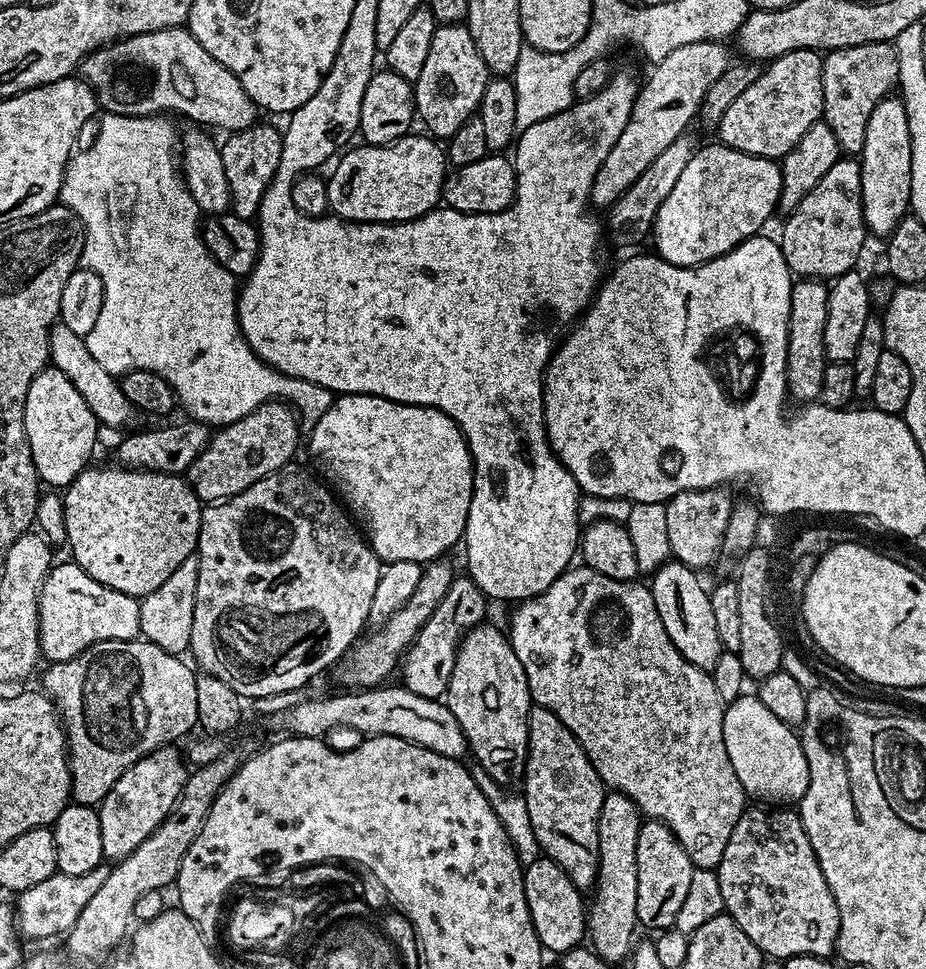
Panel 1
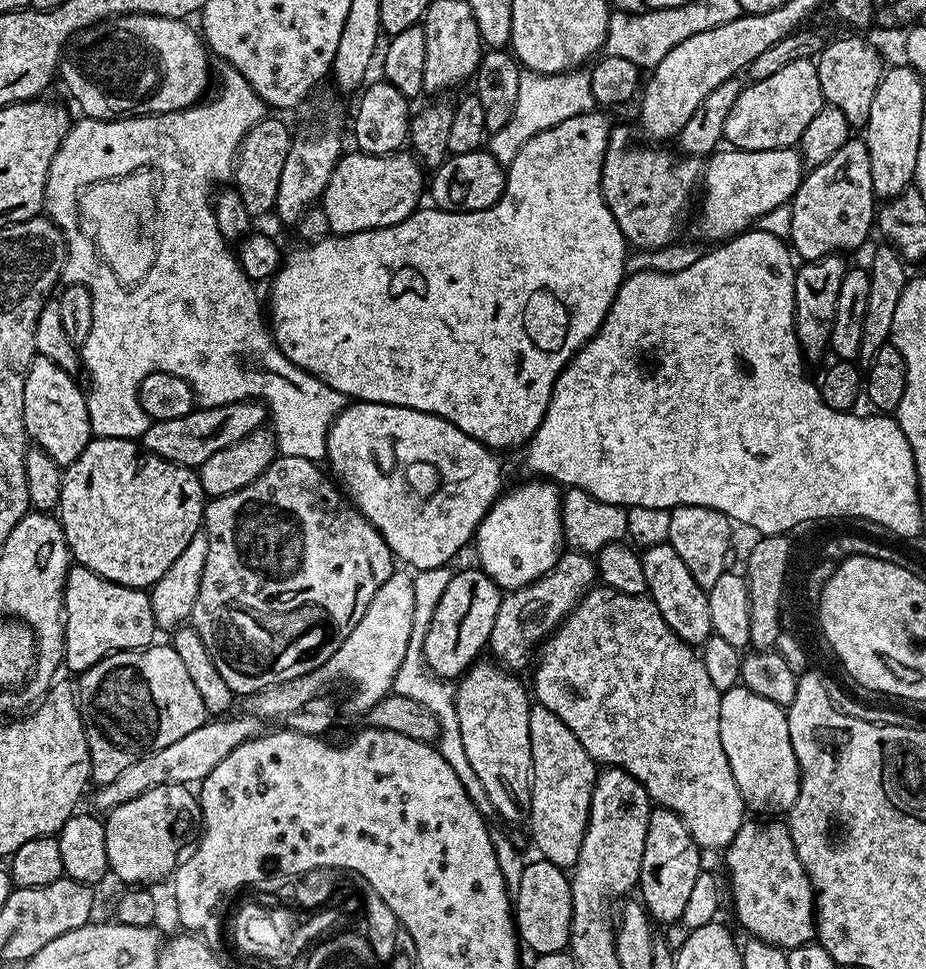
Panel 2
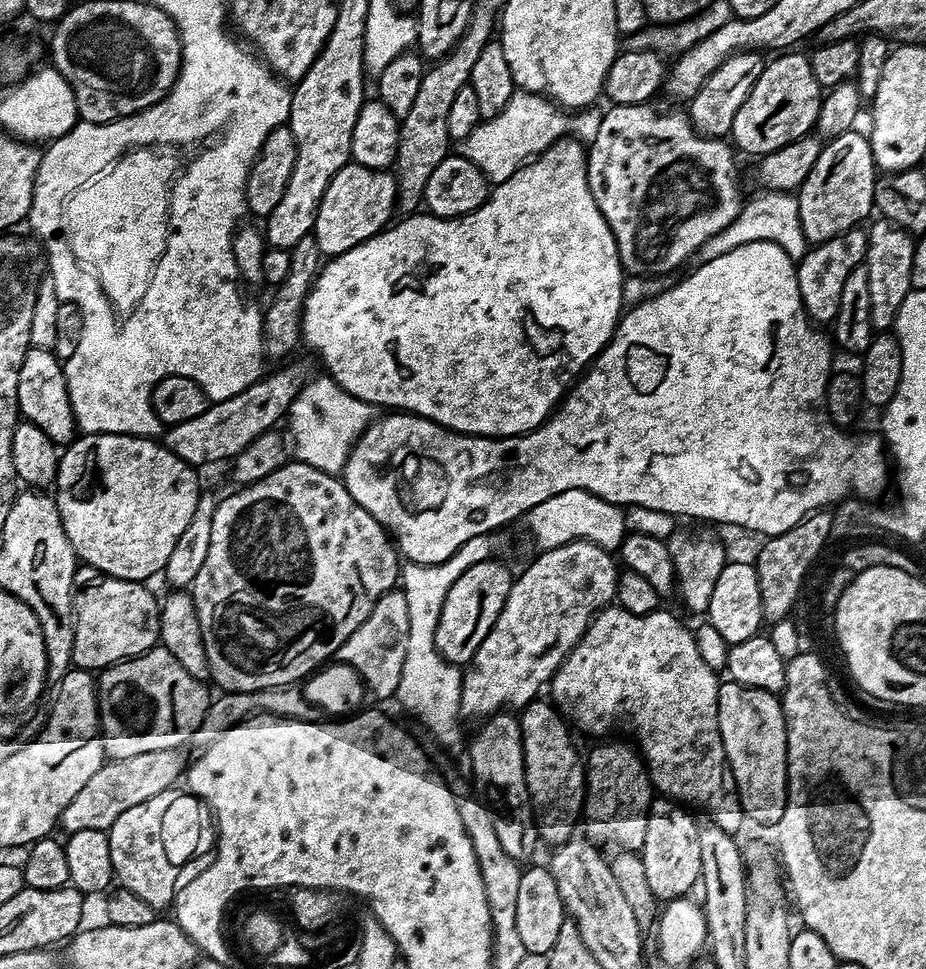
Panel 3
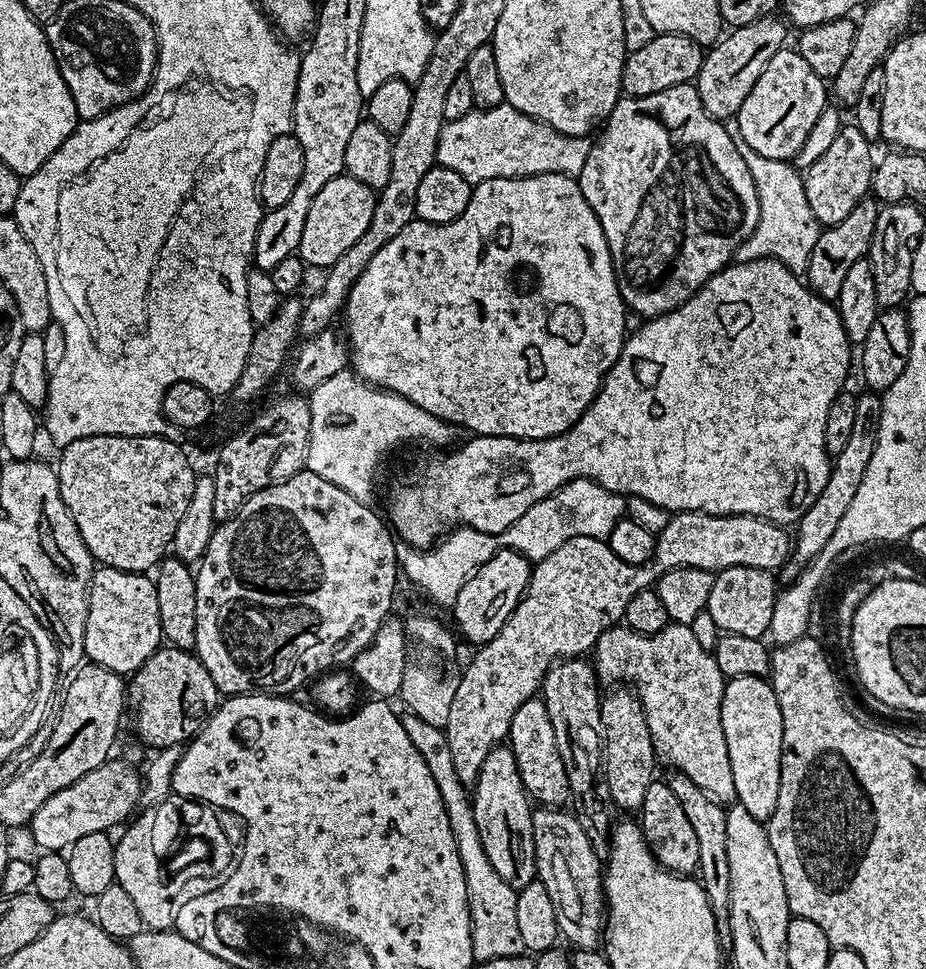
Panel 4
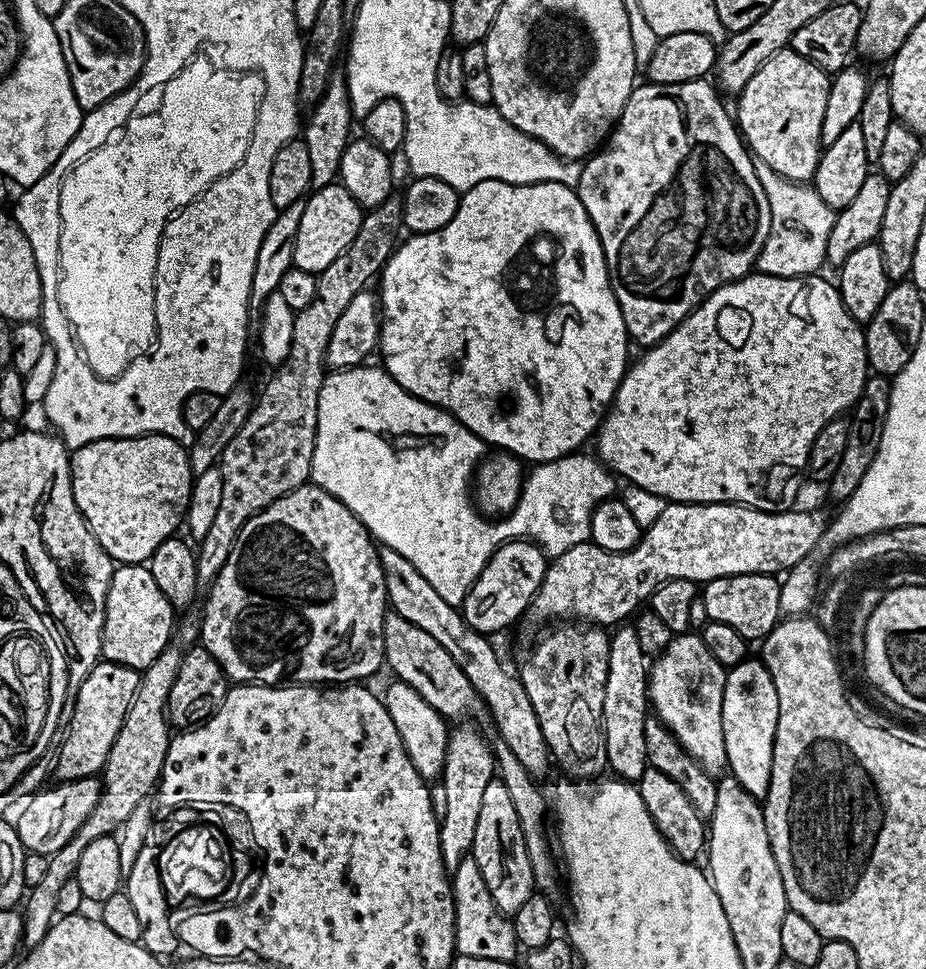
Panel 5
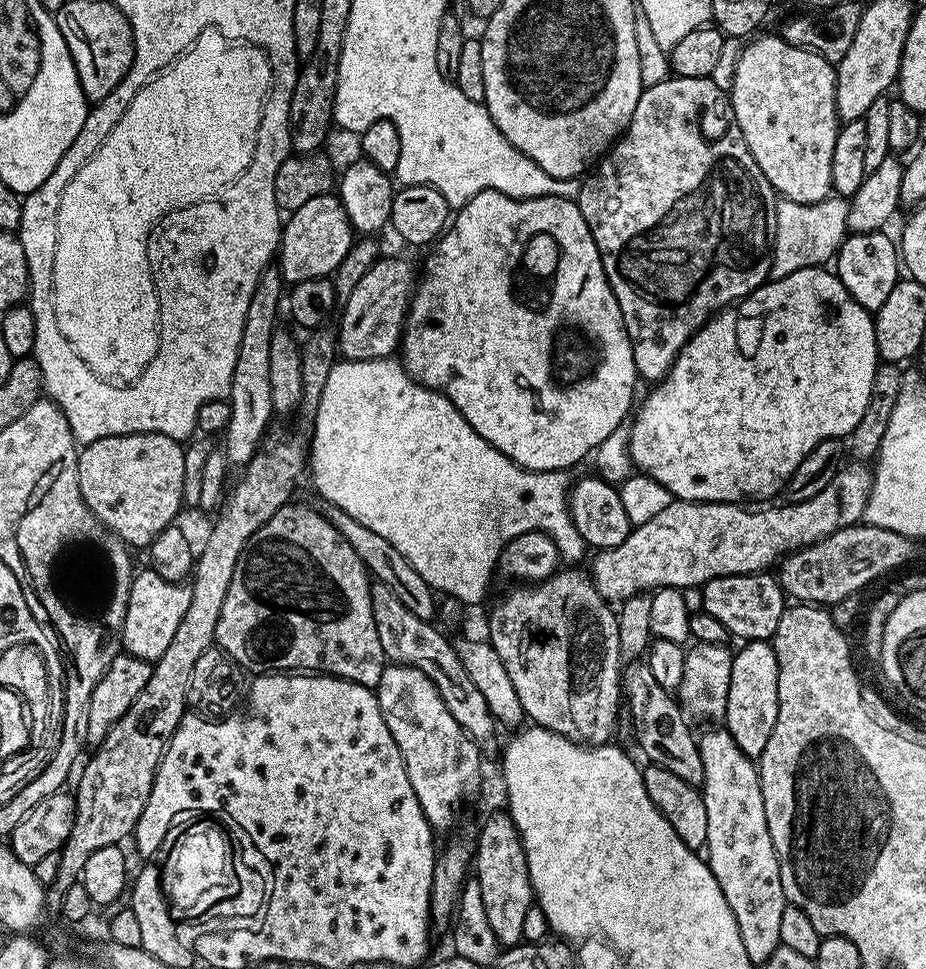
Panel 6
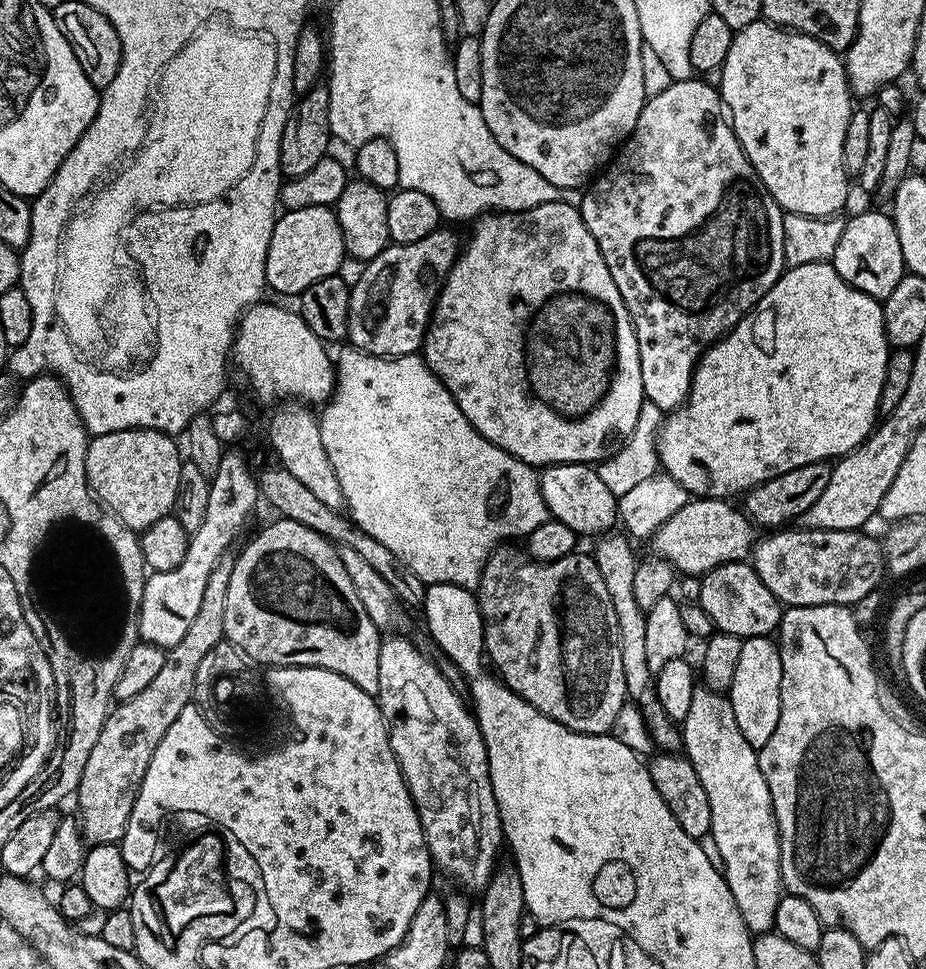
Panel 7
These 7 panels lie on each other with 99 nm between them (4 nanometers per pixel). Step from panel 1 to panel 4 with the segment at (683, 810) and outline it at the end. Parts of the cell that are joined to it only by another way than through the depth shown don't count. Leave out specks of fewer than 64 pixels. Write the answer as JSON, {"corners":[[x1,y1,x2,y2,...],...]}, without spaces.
{"corners":[[669,623,662,631,653,636,643,636,626,626,607,628,600,636,594,649,595,663,624,664,624,676,634,685,644,713,646,726,650,726,652,744,656,747,656,755,669,765,669,769,686,774,702,790,710,794,720,804,731,805,736,800,734,790,734,770,730,770,730,754,726,750,726,734,722,734,722,694,726,677,718,670,715,655,702,650,700,643,694,638,694,630,687,624]]}

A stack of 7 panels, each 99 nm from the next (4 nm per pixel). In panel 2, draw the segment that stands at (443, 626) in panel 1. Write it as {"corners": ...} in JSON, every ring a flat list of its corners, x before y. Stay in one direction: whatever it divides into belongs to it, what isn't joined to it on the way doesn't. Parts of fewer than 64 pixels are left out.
{"corners":[[472,566,465,572,457,571,452,577,434,618,424,643,424,657,433,676,441,680,455,681,477,663,480,651,488,648,490,630,494,630,494,614,502,599,502,589,496,585,479,567]]}

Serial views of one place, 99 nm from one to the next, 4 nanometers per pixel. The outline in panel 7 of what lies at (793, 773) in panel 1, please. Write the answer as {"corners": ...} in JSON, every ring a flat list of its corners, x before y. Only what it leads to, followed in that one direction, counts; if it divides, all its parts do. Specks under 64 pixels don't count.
{"corners":[[771,635,747,637,742,643,742,654,738,654,738,667,734,669,732,686,726,695,732,701,734,719,738,721,738,730,742,730,742,738,746,738,754,749,766,746,766,742,770,742,770,734,774,734,774,726,778,726,781,690,779,643]]}

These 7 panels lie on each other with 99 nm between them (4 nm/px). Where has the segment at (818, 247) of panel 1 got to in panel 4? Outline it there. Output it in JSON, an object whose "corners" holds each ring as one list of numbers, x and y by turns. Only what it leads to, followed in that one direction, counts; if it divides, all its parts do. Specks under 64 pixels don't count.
{"corners":[[854,126,841,127,838,138,804,173,806,186,806,202,810,202,810,210,814,210,814,218,820,225,827,226,842,222,860,200,869,195,872,186,872,169,874,167,873,145,862,138,862,130]]}

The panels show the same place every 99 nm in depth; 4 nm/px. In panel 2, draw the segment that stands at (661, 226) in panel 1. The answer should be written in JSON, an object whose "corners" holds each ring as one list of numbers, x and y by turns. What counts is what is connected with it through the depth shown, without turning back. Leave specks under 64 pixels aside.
{"corners":[[729,147,728,152,717,150,707,157,702,172,704,201,700,204,700,217,696,228,708,240,723,242,751,229,760,217,770,214,778,206,788,204,795,196,806,167,795,147,742,152]]}

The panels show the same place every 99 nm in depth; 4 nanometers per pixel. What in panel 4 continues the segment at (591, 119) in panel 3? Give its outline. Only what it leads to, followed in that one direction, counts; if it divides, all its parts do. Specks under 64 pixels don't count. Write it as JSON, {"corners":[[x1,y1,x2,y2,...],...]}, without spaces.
{"corners":[[505,102,493,108,473,110,462,118,447,121,438,138,436,162,441,168,458,170,458,174,462,174,462,178,466,178,470,182,490,178,510,178,511,176,537,176,547,172,579,177,582,166,586,166,586,158,590,154,592,145,593,141,588,136,562,134,548,124,514,110,514,106]]}

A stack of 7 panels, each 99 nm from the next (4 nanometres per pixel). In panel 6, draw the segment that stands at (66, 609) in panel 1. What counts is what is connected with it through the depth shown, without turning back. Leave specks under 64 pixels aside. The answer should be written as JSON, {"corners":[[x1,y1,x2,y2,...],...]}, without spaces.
{"corners":[[151,570,137,571,132,577,124,625,120,635,123,651,129,656,137,656,149,662,162,658,166,646,170,646,170,641,174,639,178,622,182,622,190,606,191,593,191,587,187,583,175,584,169,580,163,580]]}

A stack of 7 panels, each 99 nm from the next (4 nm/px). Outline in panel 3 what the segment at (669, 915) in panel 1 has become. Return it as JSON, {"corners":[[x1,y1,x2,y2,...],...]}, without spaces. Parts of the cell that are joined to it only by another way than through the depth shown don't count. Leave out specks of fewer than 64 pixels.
{"corners":[[671,798,653,799,652,807,648,809,646,842,640,847,639,855,646,870,647,885,660,902,687,897,694,884,700,880,701,825,696,824,695,818,687,810,683,803]]}

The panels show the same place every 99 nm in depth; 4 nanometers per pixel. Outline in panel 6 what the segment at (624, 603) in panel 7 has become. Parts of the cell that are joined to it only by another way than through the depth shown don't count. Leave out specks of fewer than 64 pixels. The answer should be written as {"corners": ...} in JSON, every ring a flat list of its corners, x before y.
{"corners":[[632,662,627,665,622,676,622,690,626,699,626,716,628,712,632,719,632,732,644,751,643,759,647,763,662,766,662,770,671,770,678,774,682,782,703,785,704,771,697,733,692,733,693,725,689,717,685,716,677,697,658,686,647,662]]}

